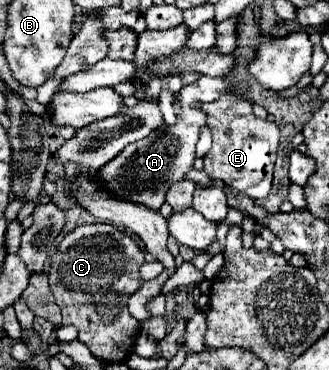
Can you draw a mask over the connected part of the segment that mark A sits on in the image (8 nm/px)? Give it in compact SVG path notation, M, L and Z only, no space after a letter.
M201 75L197 83L181 89L181 115L173 127L157 131L157 135L149 135L149 139L141 139L125 147L121 155L111 159L107 165L99 169L99 179L109 187L109 191L117 191L117 195L125 195L125 199L133 199L133 203L145 203L147 207L159 209L165 201L167 189L185 179L185 173L193 167L195 161L195 143L199 139L199 129L205 125L205 115L193 107L197 101L215 101L223 93L239 95L237 87L233 87L225 77L209 77Z

